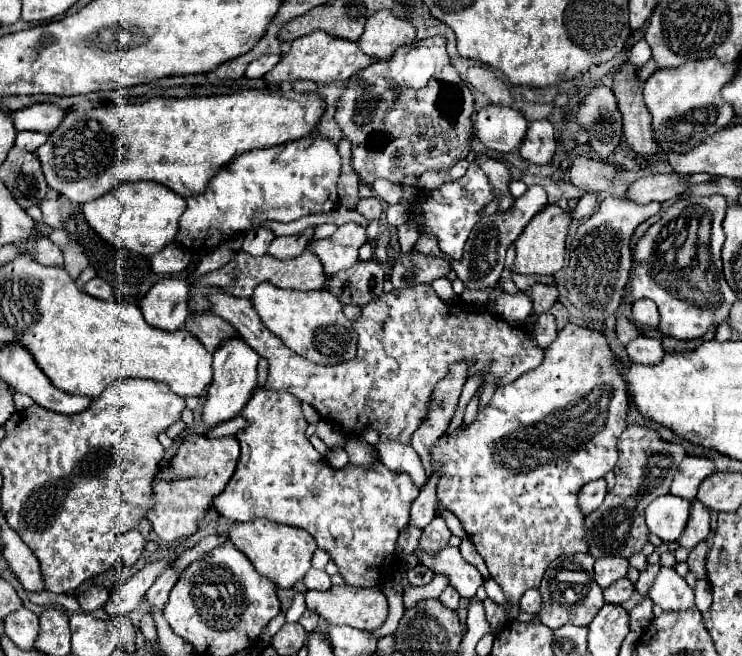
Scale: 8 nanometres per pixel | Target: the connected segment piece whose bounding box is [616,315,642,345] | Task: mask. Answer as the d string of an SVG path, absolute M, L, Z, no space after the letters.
M618 315L618 327L616 327L616 333L618 333L622 345L628 345L632 339L638 339L638 337L642 335L642 333L638 331L638 327L636 327L630 319L626 319L624 315Z

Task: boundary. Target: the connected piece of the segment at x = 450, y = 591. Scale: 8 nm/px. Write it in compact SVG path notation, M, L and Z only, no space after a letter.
M446 587L440 595L440 601L446 605L446 607L452 607L452 609L458 609L458 603L460 603L460 595L456 595L456 589L454 587Z

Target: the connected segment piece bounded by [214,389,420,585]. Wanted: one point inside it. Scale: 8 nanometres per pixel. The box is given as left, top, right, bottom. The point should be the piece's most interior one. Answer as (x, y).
(355, 514)

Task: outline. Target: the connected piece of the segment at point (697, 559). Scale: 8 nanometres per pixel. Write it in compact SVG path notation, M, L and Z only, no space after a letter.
M706 541L698 543L696 549L688 555L688 567L696 575L696 579L706 579L706 557L708 557L708 545Z

